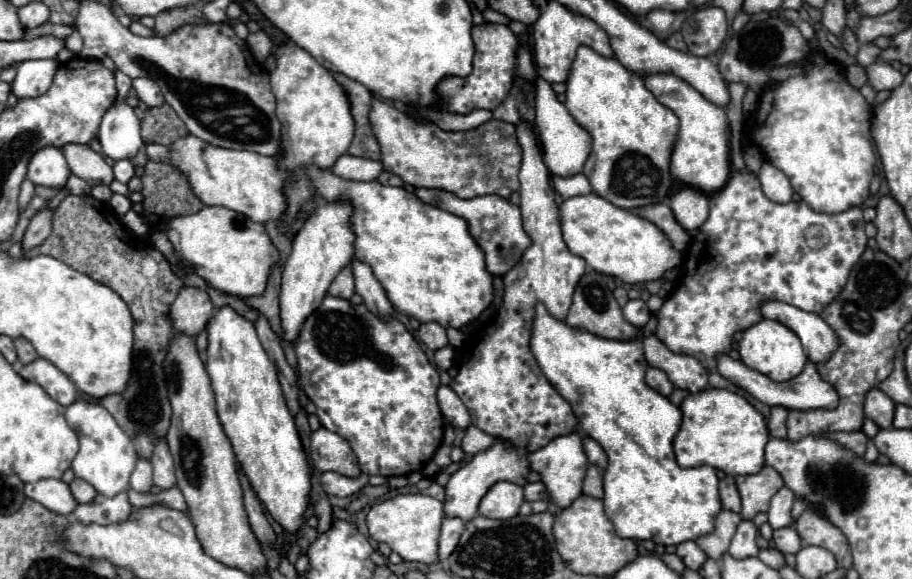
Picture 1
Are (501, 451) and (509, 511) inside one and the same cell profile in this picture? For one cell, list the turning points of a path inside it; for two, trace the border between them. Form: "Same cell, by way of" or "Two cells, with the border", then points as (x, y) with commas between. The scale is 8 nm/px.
Two cells, with the border (479, 513), (478, 506), (482, 498), (484, 498), (486, 492), (496, 482), (513, 482), (523, 487)

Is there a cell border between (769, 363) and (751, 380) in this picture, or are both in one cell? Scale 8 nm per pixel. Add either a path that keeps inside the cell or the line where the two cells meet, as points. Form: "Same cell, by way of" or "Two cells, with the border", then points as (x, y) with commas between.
Two cells, with the border (740, 360), (748, 368), (756, 370), (760, 374), (765, 374), (776, 382), (785, 382), (799, 376), (808, 360)

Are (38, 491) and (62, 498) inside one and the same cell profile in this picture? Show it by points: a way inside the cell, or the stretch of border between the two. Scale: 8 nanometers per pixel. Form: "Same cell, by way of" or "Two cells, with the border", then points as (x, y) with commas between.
Same cell, by way of (50, 496)

